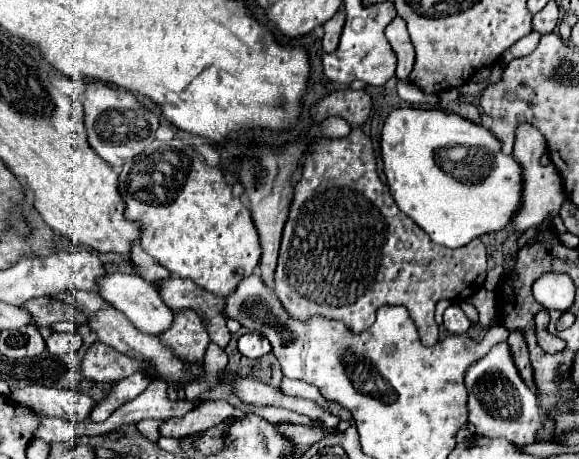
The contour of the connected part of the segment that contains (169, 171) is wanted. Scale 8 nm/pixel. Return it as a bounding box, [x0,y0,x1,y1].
[119,139,261,297]

